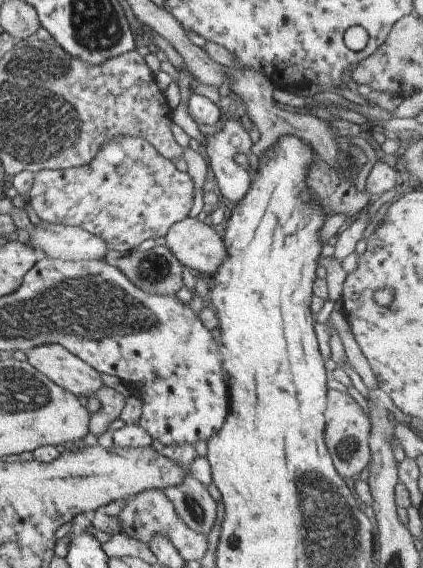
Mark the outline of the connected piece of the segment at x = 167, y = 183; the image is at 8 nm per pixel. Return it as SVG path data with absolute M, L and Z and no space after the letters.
M141 138L106 139L98 153L84 166L67 169L42 169L34 174L27 201L38 219L52 225L80 227L100 237L108 250L131 252L147 239L165 237L168 229L188 216L194 185L186 173L180 173L173 161L160 156L154 147Z

